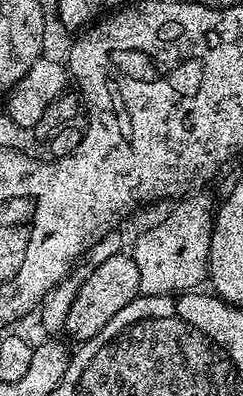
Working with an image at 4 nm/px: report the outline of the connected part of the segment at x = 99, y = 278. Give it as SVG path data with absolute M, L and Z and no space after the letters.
M110 254L104 262L92 269L90 276L86 275L81 282L81 289L75 294L75 302L71 302L71 310L67 310L67 318L63 329L64 335L69 335L76 342L84 342L95 338L127 302L136 300L141 295L139 286L139 266L135 266L132 255L116 256Z

